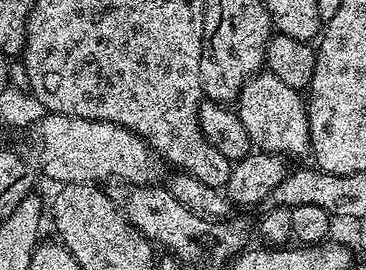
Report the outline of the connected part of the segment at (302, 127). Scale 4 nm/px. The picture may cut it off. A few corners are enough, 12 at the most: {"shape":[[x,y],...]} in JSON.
{"shape":[[265,69],[236,100],[259,151],[310,150],[307,100]]}

